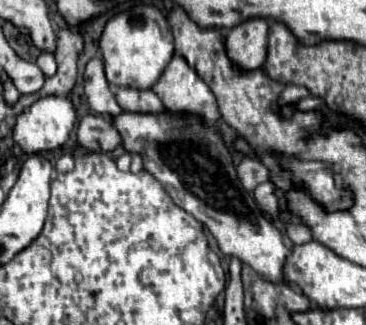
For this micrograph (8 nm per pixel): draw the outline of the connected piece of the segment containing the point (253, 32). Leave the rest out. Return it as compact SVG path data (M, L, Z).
M253 17L235 25L227 33L227 55L239 69L251 71L263 67L267 57L267 31L267 21L261 17Z

